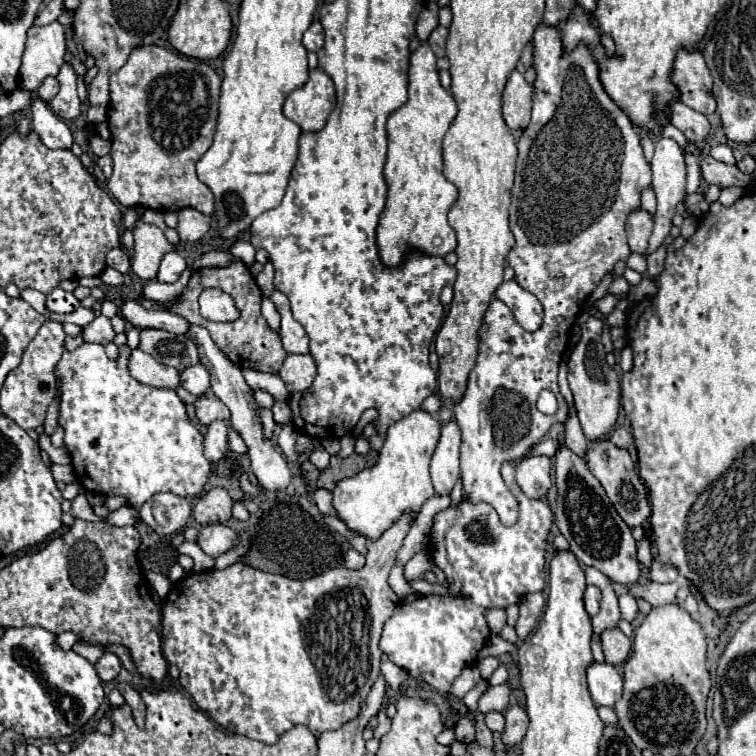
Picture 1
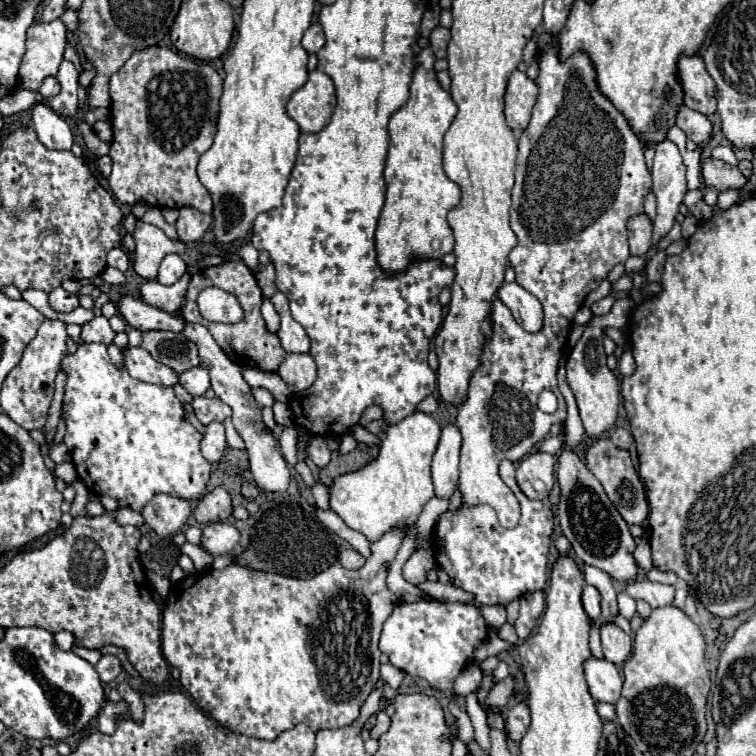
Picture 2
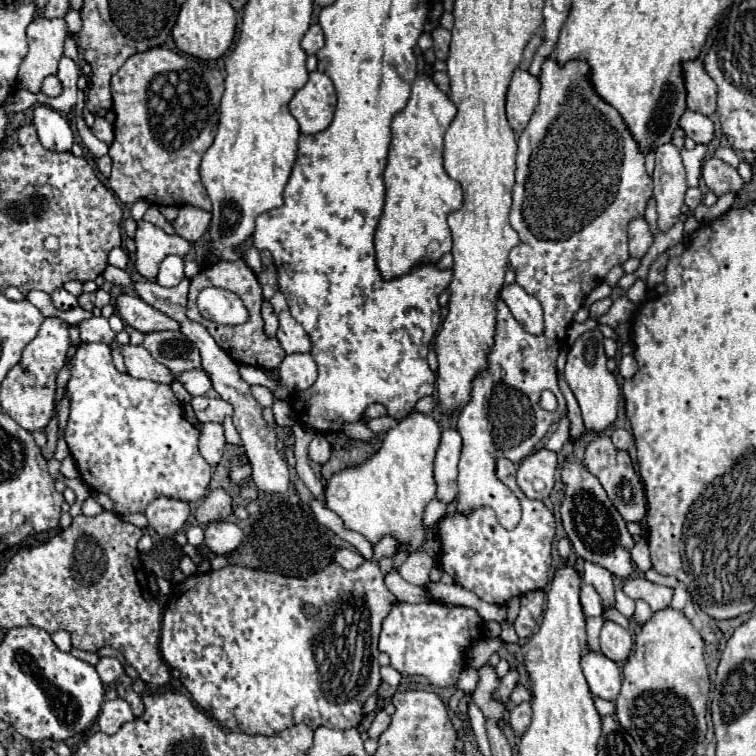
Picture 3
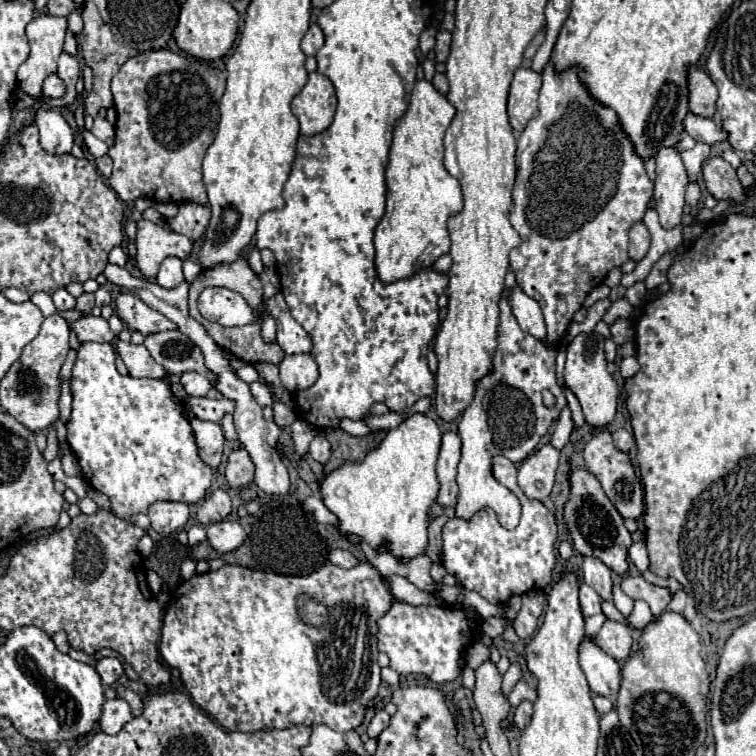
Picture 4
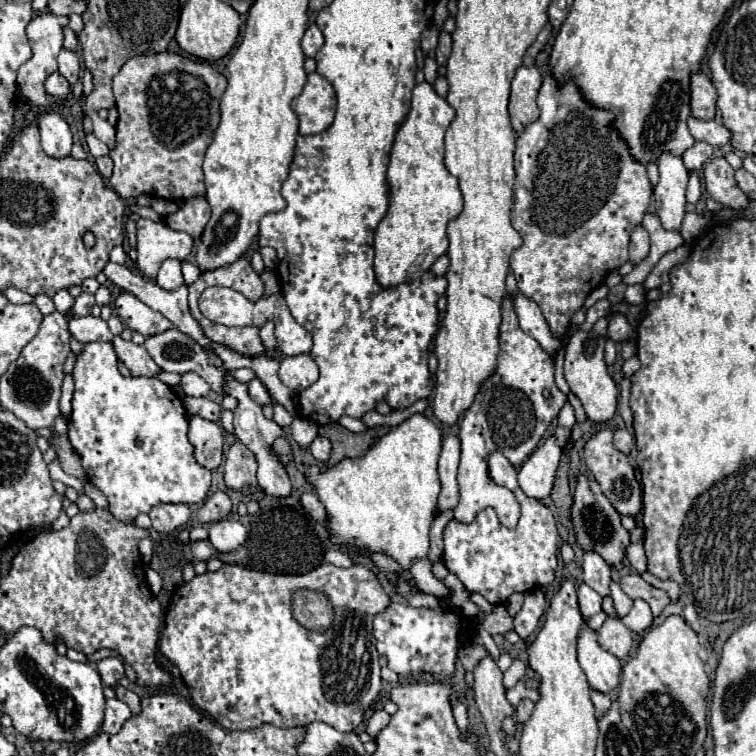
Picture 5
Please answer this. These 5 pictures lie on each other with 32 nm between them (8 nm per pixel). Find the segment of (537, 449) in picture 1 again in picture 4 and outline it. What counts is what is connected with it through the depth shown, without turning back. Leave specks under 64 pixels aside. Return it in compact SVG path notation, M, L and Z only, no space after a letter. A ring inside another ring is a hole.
M566 406L566 408L562 410L562 414L560 414L560 420L556 422L556 430L554 430L552 438L550 438L550 444L552 444L556 450L562 450L564 444L568 442L570 434L572 434L572 428L574 428L574 424L572 424L572 418L570 418L570 410L568 410L568 406Z

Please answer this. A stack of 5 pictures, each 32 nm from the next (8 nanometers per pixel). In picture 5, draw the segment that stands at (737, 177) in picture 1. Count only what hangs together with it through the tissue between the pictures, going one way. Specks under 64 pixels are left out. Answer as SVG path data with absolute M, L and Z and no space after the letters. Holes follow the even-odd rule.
M712 158L708 164L704 164L702 172L706 190L718 204L732 208L744 208L748 204L748 196L740 190L734 178L734 168L724 158Z

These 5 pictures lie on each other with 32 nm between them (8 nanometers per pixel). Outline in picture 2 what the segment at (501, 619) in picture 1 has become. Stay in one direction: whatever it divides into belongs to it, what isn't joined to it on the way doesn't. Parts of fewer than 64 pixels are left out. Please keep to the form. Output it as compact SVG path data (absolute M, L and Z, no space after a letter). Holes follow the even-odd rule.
M482 606L482 616L490 628L500 630L506 624L506 608L504 606Z

